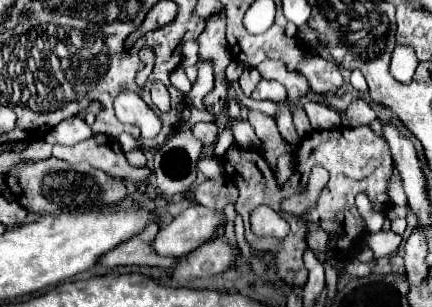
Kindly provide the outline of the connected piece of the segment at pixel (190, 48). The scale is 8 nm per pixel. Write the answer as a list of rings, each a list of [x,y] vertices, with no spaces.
[[[191,40],[183,46],[183,66],[193,66],[199,62],[199,50],[197,50],[197,42]]]

